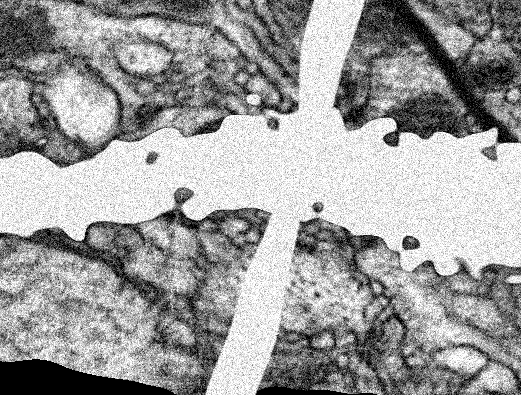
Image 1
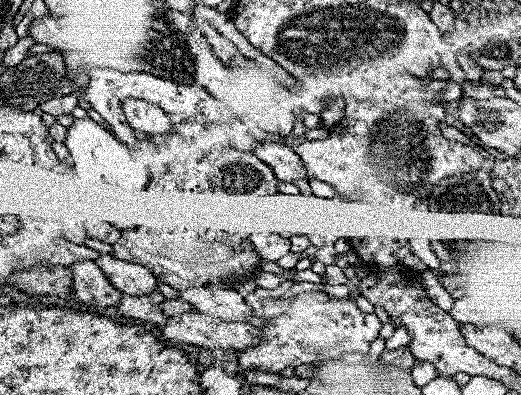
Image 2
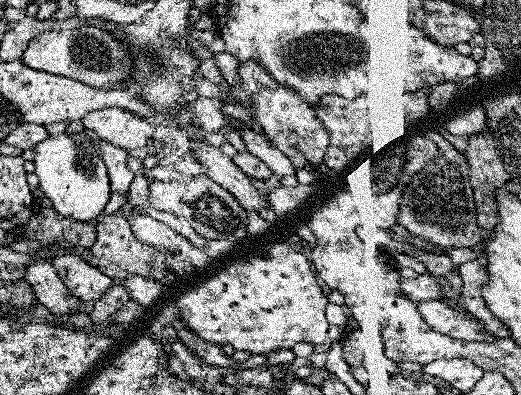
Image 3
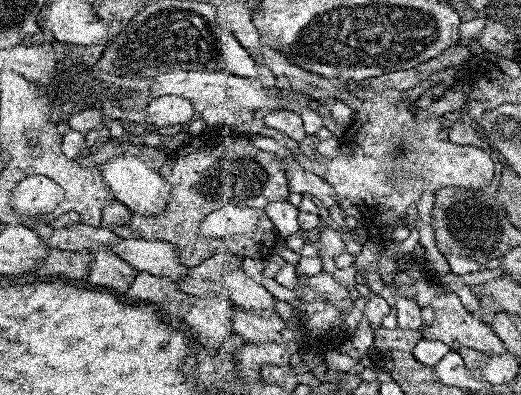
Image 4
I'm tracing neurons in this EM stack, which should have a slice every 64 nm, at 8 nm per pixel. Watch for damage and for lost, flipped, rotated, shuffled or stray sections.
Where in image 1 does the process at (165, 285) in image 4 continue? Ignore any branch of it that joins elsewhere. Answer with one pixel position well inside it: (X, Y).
(103, 237)

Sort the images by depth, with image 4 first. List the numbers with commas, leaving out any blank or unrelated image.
4, 2, 1, 3

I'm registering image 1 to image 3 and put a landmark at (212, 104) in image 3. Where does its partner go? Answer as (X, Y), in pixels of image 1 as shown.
(237, 30)

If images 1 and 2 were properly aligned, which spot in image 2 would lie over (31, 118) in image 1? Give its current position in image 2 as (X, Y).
(48, 161)

